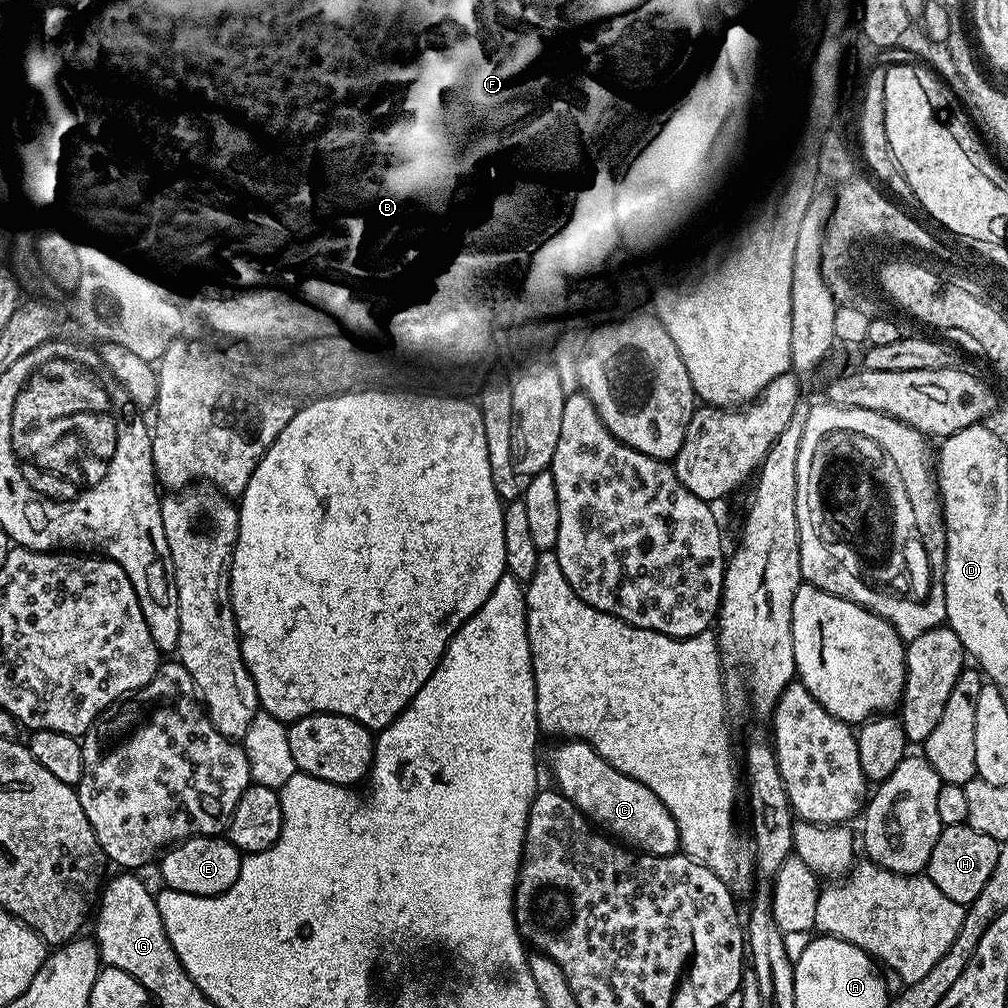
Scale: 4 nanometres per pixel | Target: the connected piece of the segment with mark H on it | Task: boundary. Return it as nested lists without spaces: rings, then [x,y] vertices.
[[[966,822],[945,824],[938,834],[938,842],[934,842],[926,875],[932,879],[934,886],[938,886],[938,890],[942,890],[942,894],[946,894],[946,898],[967,906],[978,898],[978,894],[982,894],[982,886],[990,882],[990,874],[994,874],[994,862],[998,862],[999,853],[1000,846],[994,838],[981,834]]]

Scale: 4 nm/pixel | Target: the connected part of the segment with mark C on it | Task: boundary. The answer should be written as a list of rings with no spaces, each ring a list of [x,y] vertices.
[[[564,738],[552,748],[548,768],[556,779],[555,791],[560,792],[578,811],[584,813],[593,825],[599,826],[609,837],[623,842],[627,847],[647,852],[649,856],[674,856],[680,848],[678,826],[670,810],[642,782],[614,770],[606,758],[575,738]]]

